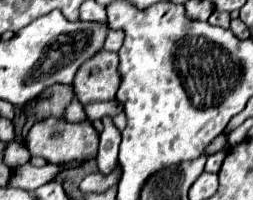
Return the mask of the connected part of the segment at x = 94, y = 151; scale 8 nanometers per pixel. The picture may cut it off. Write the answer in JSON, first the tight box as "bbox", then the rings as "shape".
{"bbox":[26,119,98,165],"shape":[[[44,119],[34,123],[26,135],[26,149],[34,157],[44,157],[52,165],[68,165],[76,161],[88,161],[98,155],[98,133],[90,121],[68,123],[64,119]]]}

